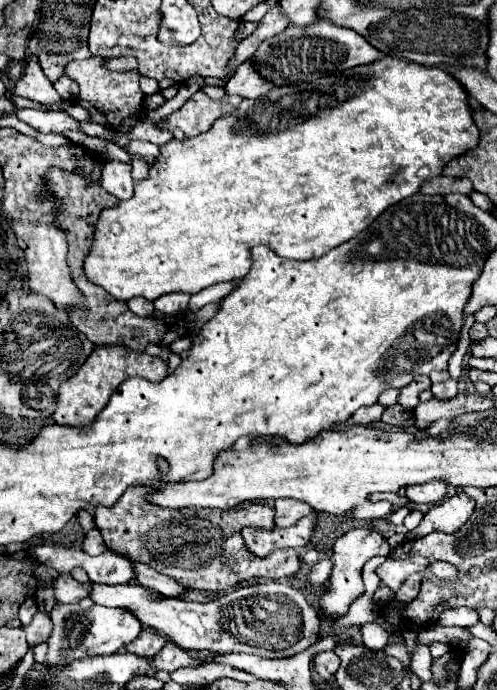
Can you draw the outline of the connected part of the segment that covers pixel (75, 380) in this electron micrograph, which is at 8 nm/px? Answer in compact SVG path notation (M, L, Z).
M96 346L94 352L88 356L88 360L80 366L80 370L60 386L58 402L56 402L58 406L52 418L60 426L78 428L92 424L96 416L104 410L116 388L132 376L140 376L150 382L162 382L168 376L168 364L160 358L148 356L146 352L132 352L130 348L120 348L120 346Z

